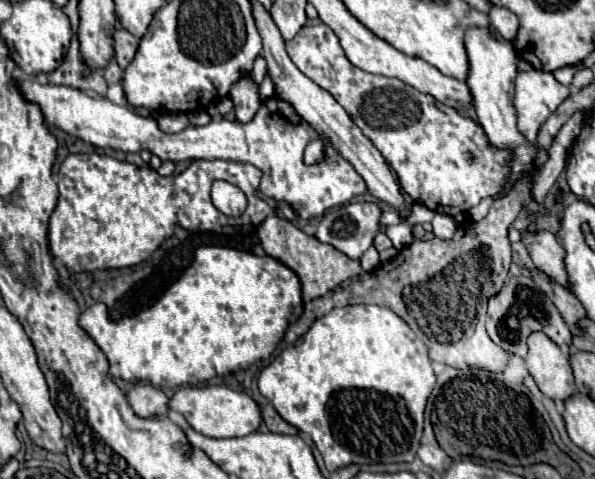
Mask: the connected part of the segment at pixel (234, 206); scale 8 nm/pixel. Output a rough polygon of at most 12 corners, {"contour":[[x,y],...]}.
{"contour":[[216,181],[212,203],[224,215],[241,215],[245,194],[226,181]]}

